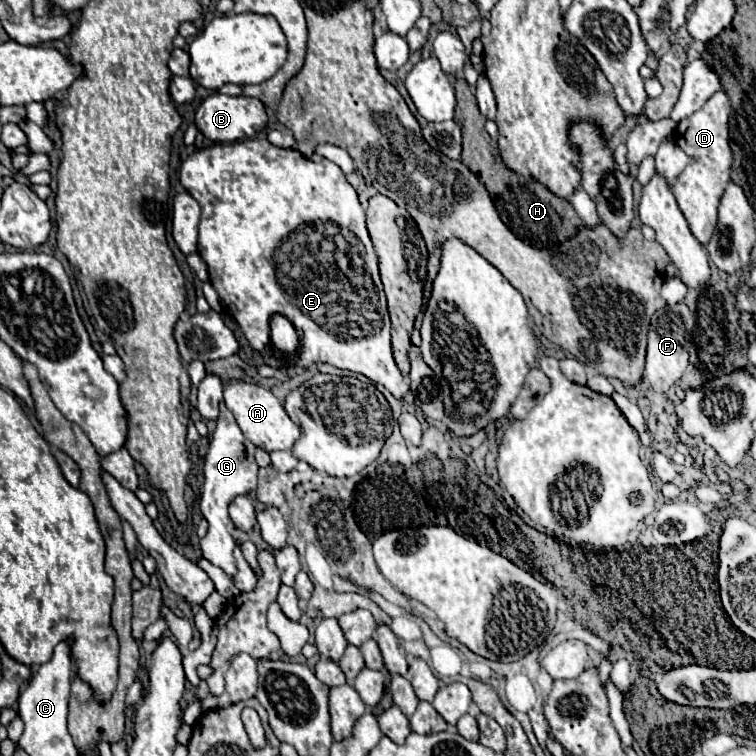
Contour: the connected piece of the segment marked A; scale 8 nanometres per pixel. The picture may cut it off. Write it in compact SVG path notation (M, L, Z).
M231 379L223 385L225 405L233 413L239 429L243 435L257 447L265 449L267 453L279 451L279 449L291 449L295 441L299 439L299 427L289 419L279 399L259 383L247 383L243 379Z

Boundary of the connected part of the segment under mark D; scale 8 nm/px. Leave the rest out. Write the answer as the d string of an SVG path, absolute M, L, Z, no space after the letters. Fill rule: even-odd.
M717 91L697 113L693 113L677 125L677 135L681 139L677 143L687 153L689 165L677 177L673 193L691 227L691 233L701 245L705 245L711 239L711 233L717 225L719 199L729 183L729 171L733 161L729 149L729 111L729 98L723 91Z

